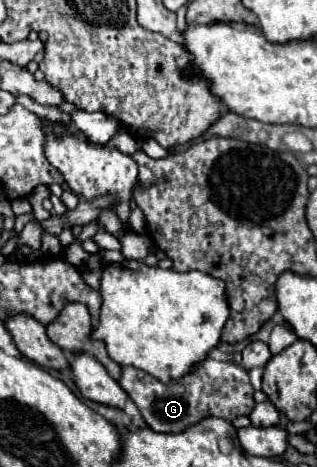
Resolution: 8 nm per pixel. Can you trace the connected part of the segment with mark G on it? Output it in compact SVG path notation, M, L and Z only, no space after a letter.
M204 359L196 371L170 383L162 383L140 369L122 367L120 385L142 411L146 425L158 433L184 433L188 427L200 423L206 417L234 421L240 415L250 415L250 409L256 405L252 397L254 387L248 373L236 363L224 363L216 359Z

